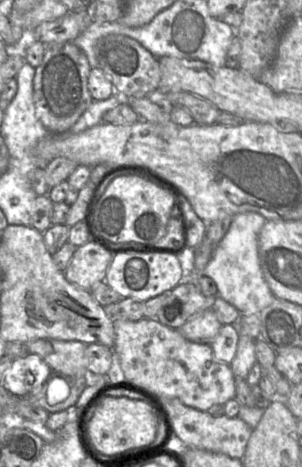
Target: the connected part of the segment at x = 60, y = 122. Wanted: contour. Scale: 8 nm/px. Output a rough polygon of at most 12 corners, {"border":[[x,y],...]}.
{"border":[[45,44],[35,68],[37,119],[69,131],[93,102],[86,55]]}

